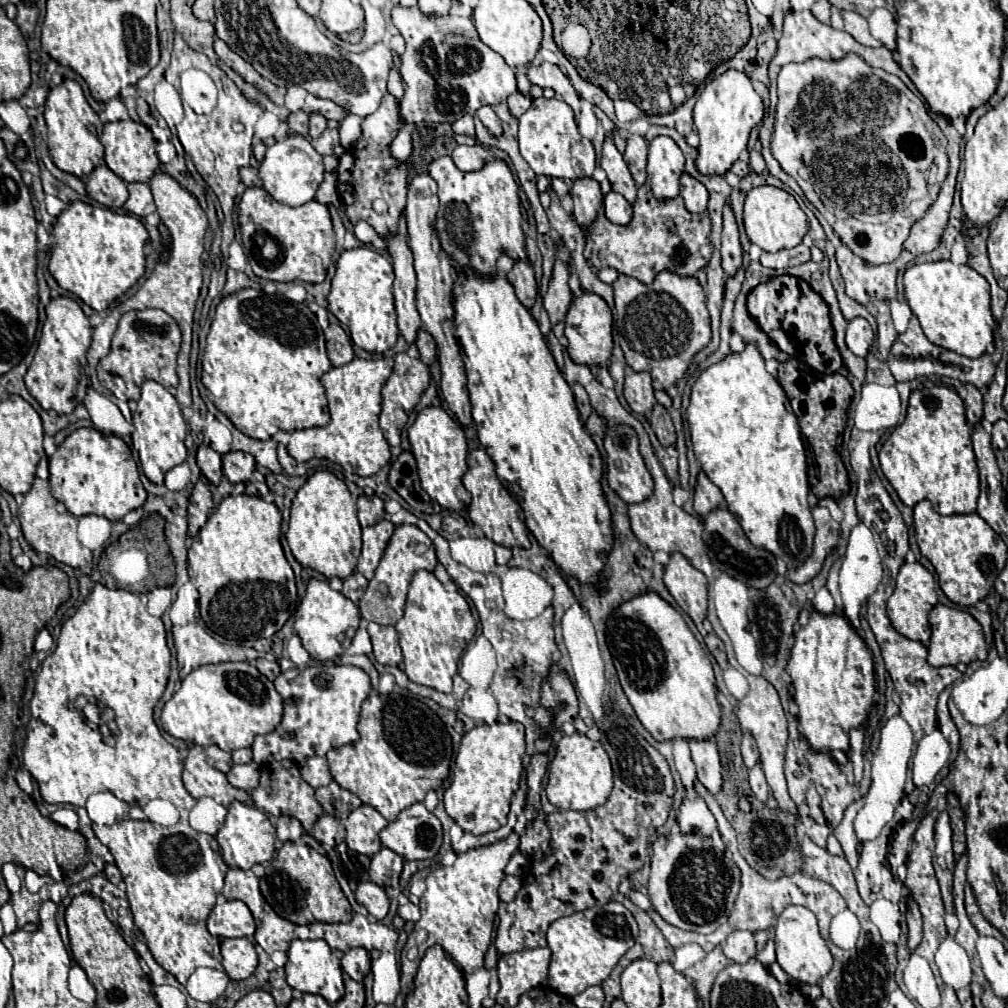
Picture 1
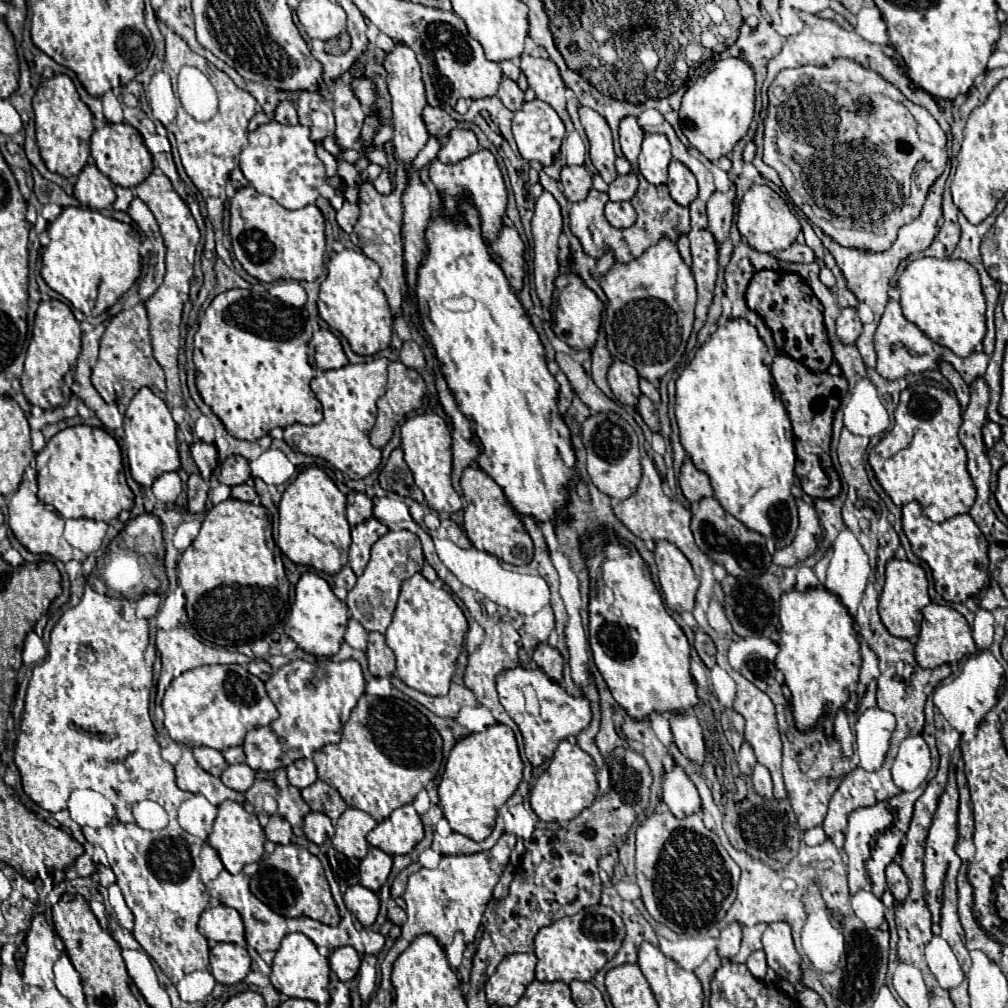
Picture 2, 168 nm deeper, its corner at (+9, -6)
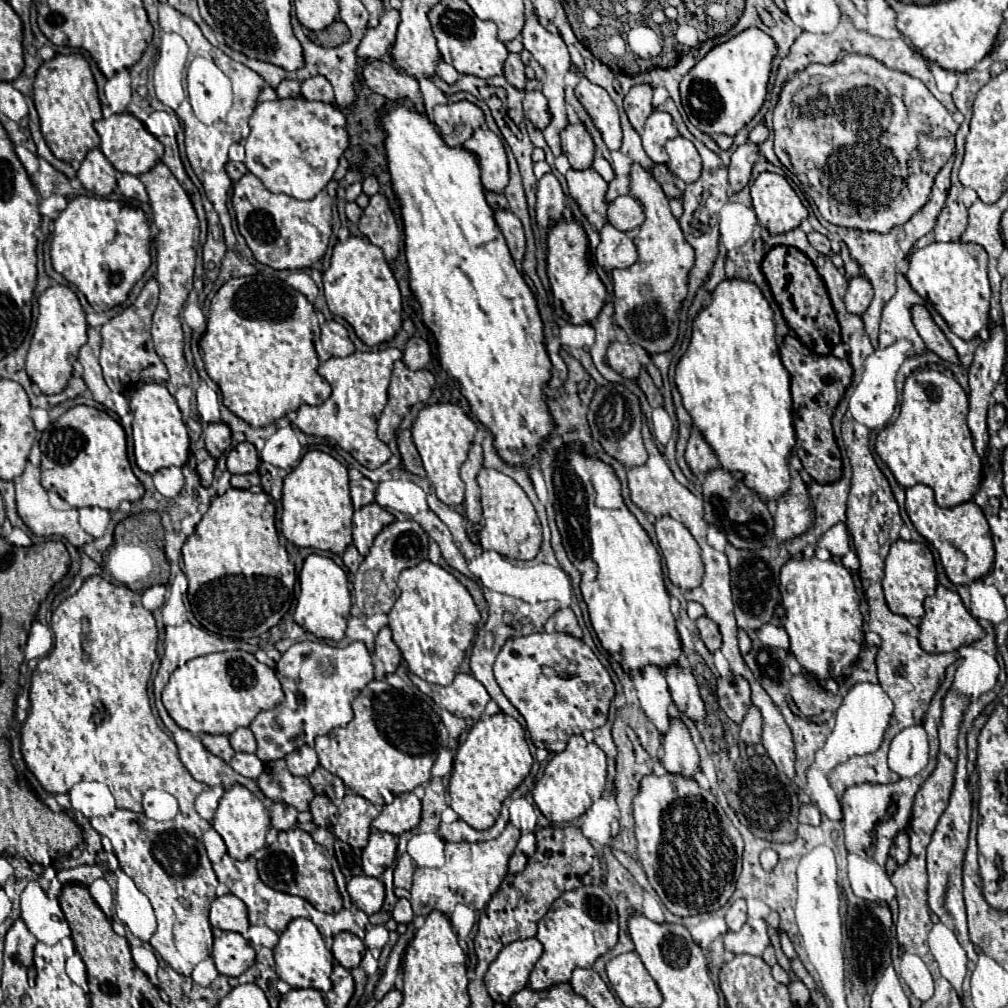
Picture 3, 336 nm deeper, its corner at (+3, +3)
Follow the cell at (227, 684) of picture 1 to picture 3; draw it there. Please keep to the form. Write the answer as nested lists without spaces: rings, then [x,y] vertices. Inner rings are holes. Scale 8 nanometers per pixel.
[[[234,650],[234,652],[216,652],[206,654],[200,658],[188,660],[184,666],[178,666],[170,682],[166,684],[162,692],[162,702],[170,714],[170,718],[184,730],[190,730],[194,734],[206,732],[206,734],[232,734],[240,726],[250,726],[250,722],[256,718],[260,710],[274,708],[284,700],[284,692],[280,686],[280,680],[276,678],[276,672],[268,668],[266,664],[258,662],[254,654]]]

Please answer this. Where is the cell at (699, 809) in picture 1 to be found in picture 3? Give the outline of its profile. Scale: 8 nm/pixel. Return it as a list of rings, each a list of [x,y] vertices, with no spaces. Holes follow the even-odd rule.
[[[680,718],[670,720],[668,732],[662,736],[662,750],[664,750],[662,764],[666,766],[668,772],[686,774],[688,778],[694,776],[700,758],[688,728]]]

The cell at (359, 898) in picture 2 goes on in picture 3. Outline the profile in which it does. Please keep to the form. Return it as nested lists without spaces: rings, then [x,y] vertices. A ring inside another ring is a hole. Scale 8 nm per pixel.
[[[366,874],[354,876],[348,884],[346,890],[352,898],[352,904],[366,912],[368,916],[378,912],[384,902],[384,884],[378,878],[370,878]]]

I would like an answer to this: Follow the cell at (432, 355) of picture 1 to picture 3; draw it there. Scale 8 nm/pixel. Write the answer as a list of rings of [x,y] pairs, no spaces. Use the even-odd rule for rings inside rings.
[[[412,336],[404,350],[404,364],[410,370],[422,370],[430,362],[430,348],[420,336]]]

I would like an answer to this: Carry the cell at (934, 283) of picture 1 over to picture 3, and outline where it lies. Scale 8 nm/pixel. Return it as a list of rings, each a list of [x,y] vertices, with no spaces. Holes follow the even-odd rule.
[[[934,242],[910,256],[906,272],[912,288],[930,302],[948,322],[950,330],[962,340],[978,336],[990,320],[990,284],[988,254],[980,244],[972,242]]]

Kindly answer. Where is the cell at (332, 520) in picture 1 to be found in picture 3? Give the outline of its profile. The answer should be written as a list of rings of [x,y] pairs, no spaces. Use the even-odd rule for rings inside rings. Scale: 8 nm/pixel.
[[[310,450],[302,456],[300,464],[286,474],[282,488],[282,534],[288,542],[302,548],[328,550],[342,554],[352,544],[352,514],[348,472],[336,458],[322,450]]]

